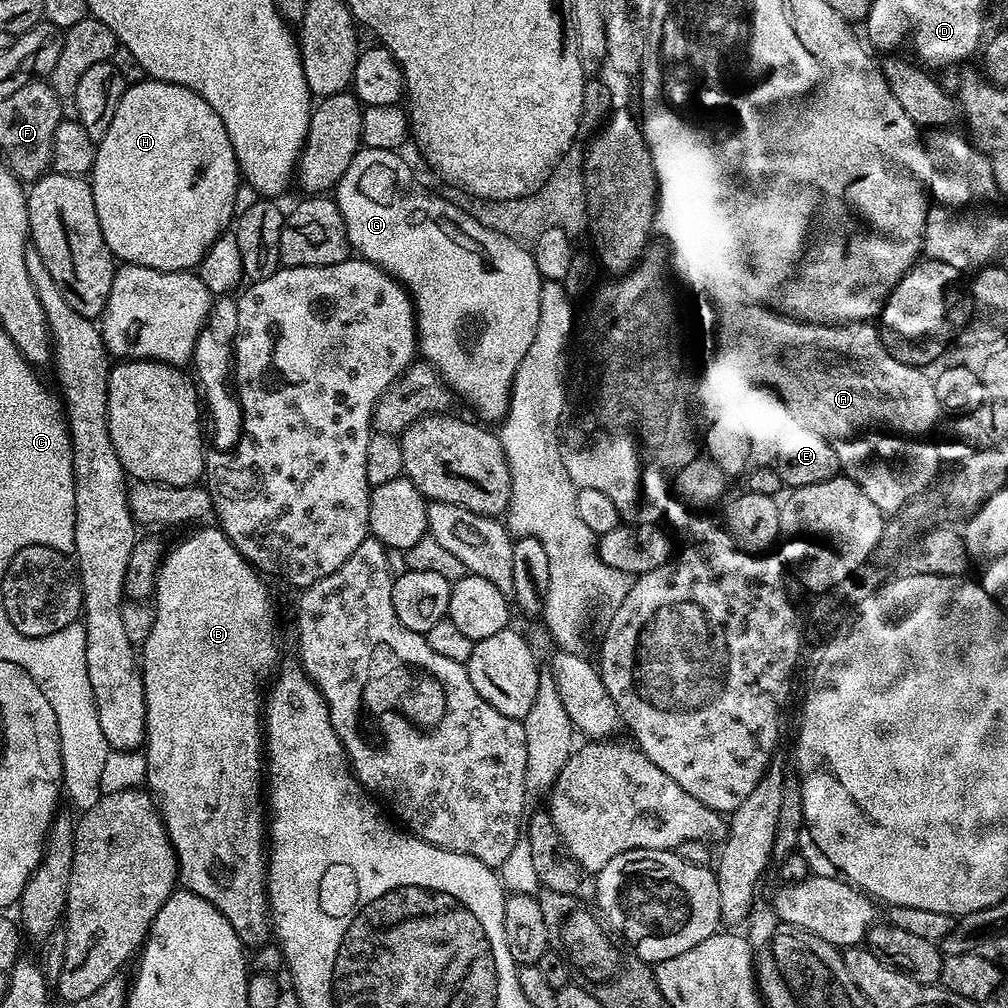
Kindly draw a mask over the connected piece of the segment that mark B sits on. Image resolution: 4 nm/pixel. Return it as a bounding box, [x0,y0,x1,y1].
[138,526,280,946]

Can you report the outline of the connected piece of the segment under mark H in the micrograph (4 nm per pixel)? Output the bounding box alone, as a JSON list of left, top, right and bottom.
[90,78,242,272]

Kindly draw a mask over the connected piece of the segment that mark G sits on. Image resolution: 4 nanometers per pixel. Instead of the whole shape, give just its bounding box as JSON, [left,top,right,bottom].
[334,147,542,422]

